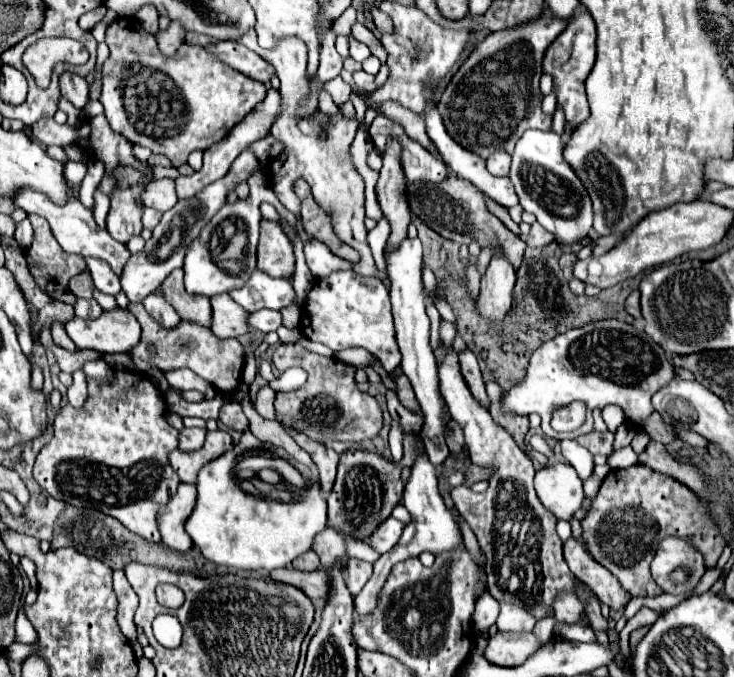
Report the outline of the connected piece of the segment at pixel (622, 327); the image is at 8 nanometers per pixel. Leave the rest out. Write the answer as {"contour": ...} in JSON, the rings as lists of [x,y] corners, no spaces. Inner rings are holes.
{"contour":[[[617,318],[597,320],[575,330],[567,330],[567,334],[559,334],[557,338],[537,348],[531,354],[523,382],[503,392],[501,410],[503,414],[517,414],[517,416],[539,414],[543,434],[555,440],[575,438],[579,434],[591,432],[593,408],[603,408],[607,404],[621,406],[625,410],[627,422],[633,426],[641,426],[647,414],[653,412],[651,396],[673,378],[675,370],[667,354],[645,332]],[[575,400],[581,400],[587,406],[585,424],[575,432],[565,432],[565,434],[555,432],[549,426],[551,410],[555,406],[563,406]]]}

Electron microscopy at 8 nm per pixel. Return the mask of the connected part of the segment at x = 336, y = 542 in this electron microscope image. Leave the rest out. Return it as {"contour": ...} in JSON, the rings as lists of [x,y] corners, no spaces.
{"contour":[[[327,526],[323,532],[319,532],[319,534],[315,536],[313,552],[319,554],[323,568],[331,566],[331,564],[333,564],[335,560],[339,560],[339,558],[343,560],[343,556],[345,556],[345,542],[343,542],[343,536],[341,536],[335,528]]]}

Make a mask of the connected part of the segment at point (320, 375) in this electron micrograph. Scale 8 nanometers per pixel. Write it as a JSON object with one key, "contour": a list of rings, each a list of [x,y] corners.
{"contour":[[[281,344],[273,352],[273,364],[279,372],[287,368],[303,368],[307,382],[295,392],[277,392],[275,410],[283,426],[303,430],[311,440],[329,444],[333,440],[343,442],[369,442],[383,426],[383,416],[377,400],[367,392],[361,392],[355,382],[355,368],[339,362],[337,358],[325,358],[313,354],[297,344]]]}

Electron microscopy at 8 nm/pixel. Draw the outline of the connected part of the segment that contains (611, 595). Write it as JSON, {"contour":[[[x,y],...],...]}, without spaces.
{"contour":[[[569,538],[563,544],[563,554],[565,554],[565,560],[567,560],[571,572],[581,582],[585,582],[593,590],[593,594],[601,602],[605,602],[609,608],[619,610],[619,608],[623,608],[631,600],[631,596],[619,586],[617,578],[611,576],[603,566],[599,566],[591,558],[591,554],[583,548],[581,540]]]}

